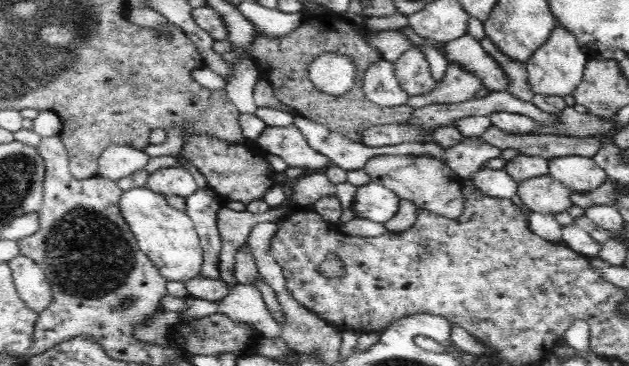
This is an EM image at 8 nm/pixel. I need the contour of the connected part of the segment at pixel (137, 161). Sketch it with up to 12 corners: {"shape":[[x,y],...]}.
{"shape":[[110,145],[98,174],[116,180],[145,169],[143,149]]}

